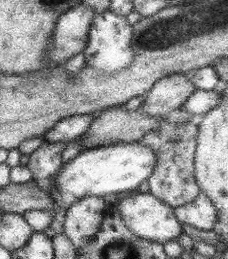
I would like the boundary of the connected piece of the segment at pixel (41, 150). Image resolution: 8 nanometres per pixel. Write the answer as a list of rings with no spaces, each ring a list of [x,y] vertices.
[[[60,142],[43,143],[30,153],[26,166],[32,173],[31,179],[43,183],[47,181],[50,175],[54,175],[62,165],[60,153],[62,153],[62,143]]]

